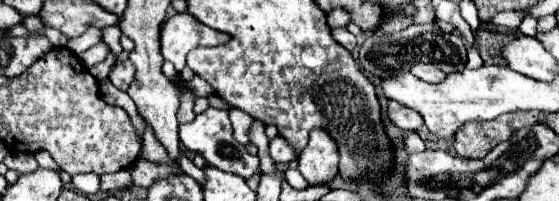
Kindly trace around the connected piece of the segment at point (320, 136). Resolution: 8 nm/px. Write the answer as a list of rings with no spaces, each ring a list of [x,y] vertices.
[[[312,129],[308,145],[298,157],[298,171],[310,185],[330,183],[338,175],[338,145],[324,129]]]

